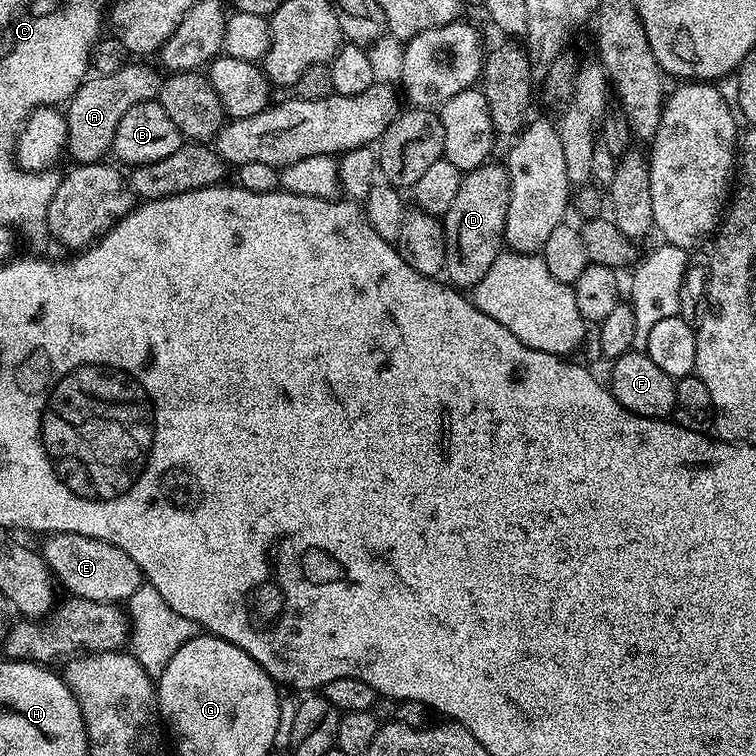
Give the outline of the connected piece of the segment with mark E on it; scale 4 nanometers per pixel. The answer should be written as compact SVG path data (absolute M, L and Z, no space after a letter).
M69 532L55 533L45 540L48 541L42 547L44 563L58 581L59 587L61 584L68 591L65 593L90 598L94 602L119 605L127 602L134 590L145 583L144 575L134 558L130 558L130 554L126 554L118 546Z

